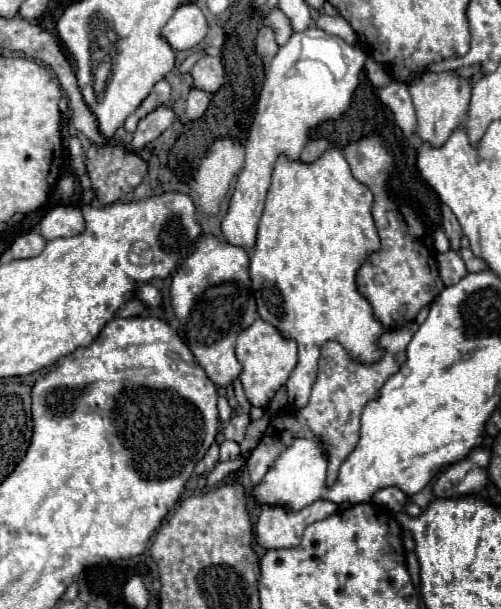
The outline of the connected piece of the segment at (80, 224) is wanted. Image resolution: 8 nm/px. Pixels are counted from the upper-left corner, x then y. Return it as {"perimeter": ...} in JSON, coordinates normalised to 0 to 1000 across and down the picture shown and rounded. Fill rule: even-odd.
{"perimeter":[[[132,337],[108,340],[76,366],[76,379],[92,396],[112,392],[112,389],[156,386],[156,383],[164,383],[164,376],[168,376],[168,360],[164,360],[160,343],[132,340]]]}

